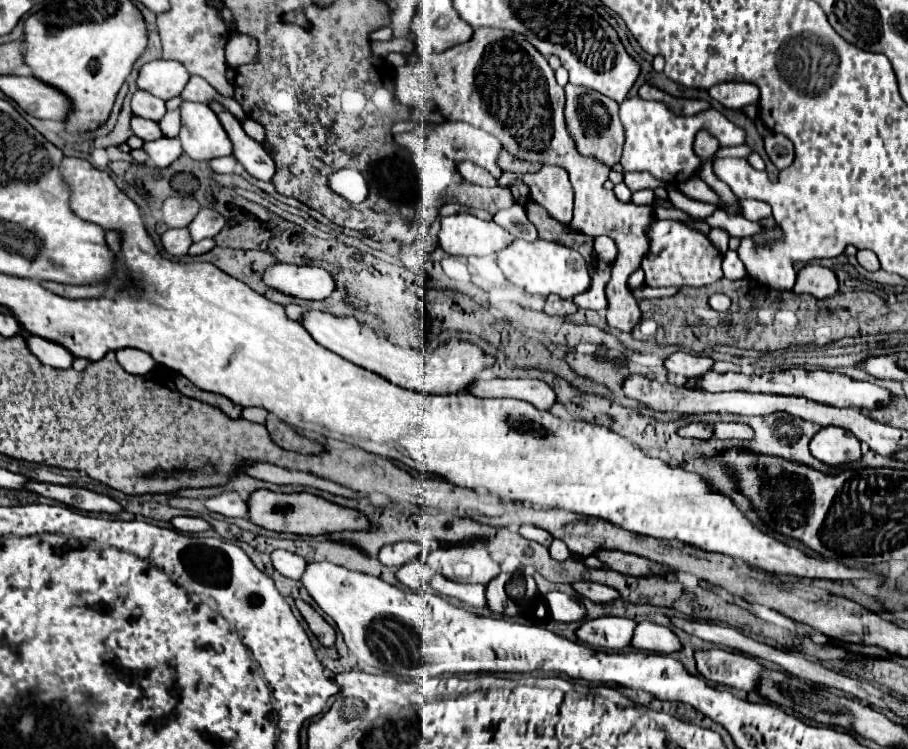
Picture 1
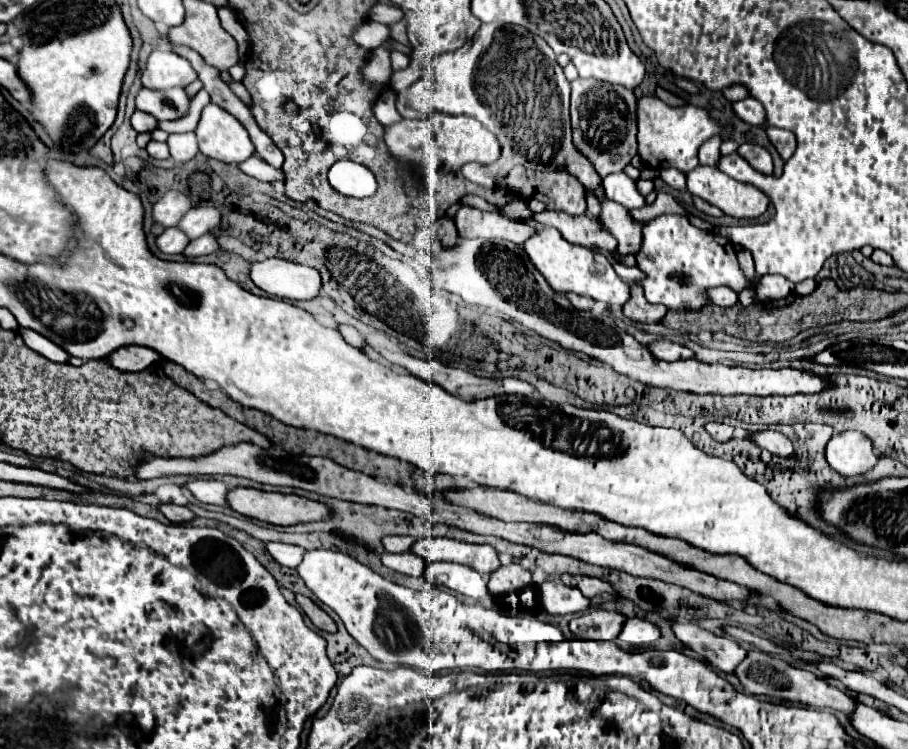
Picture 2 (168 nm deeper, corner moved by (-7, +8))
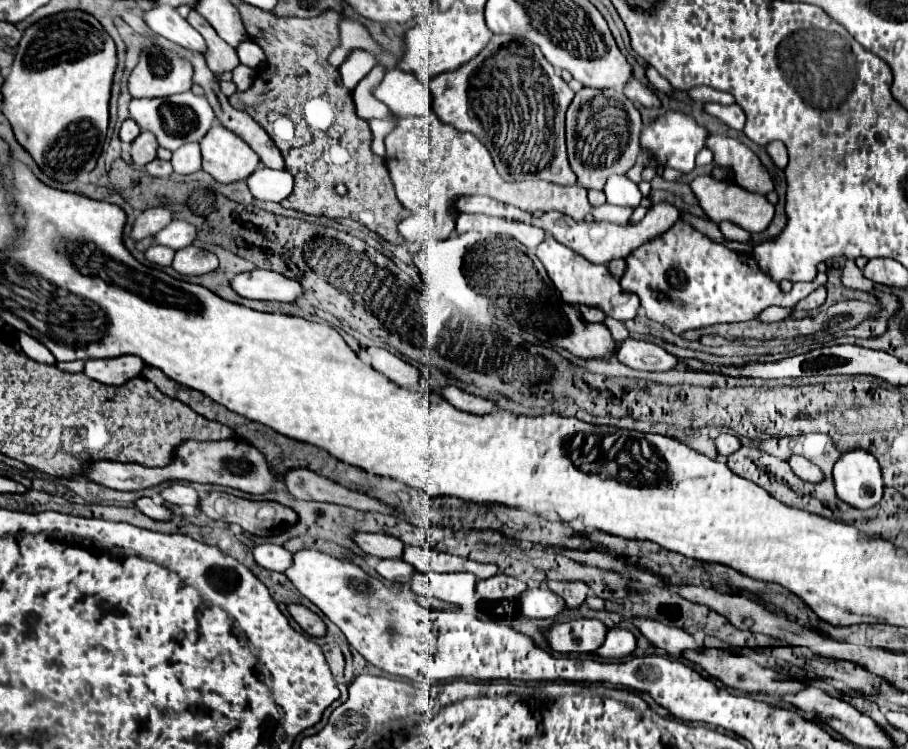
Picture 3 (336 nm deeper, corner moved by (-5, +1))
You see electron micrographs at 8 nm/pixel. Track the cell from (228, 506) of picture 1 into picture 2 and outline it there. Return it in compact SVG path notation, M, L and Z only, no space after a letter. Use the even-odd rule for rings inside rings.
M192 480L192 482L186 484L186 488L192 492L192 496L198 502L226 506L228 486L224 482L218 482L218 480Z

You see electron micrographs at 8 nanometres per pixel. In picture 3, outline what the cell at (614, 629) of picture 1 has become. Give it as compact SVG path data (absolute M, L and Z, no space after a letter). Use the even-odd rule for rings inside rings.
M576 619L552 625L544 633L550 647L558 653L592 653L604 643L608 627L598 619Z

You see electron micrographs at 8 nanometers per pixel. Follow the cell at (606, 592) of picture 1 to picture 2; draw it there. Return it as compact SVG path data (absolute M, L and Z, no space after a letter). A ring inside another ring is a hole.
M562 574L562 582L566 586L578 588L586 598L594 598L596 594L602 594L602 592L612 592L610 584L606 584L604 580L592 578L592 576L570 576L570 574Z

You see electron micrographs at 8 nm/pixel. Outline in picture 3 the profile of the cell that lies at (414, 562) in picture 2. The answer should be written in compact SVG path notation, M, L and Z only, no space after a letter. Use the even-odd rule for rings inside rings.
M382 559L376 565L376 571L388 579L388 581L396 581L396 583L410 583L414 567L410 563L404 563L402 559Z

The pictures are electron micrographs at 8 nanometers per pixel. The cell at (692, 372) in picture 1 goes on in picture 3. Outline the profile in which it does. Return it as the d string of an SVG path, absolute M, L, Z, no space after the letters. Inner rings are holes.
M626 339L624 343L620 343L616 359L632 369L642 369L642 371L670 371L678 363L678 357L674 357L666 349L636 339Z

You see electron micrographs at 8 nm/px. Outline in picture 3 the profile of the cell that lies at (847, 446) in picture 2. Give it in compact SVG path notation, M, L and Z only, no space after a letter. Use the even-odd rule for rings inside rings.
M850 449L834 465L834 485L842 501L856 509L870 509L882 499L882 475L874 453Z

